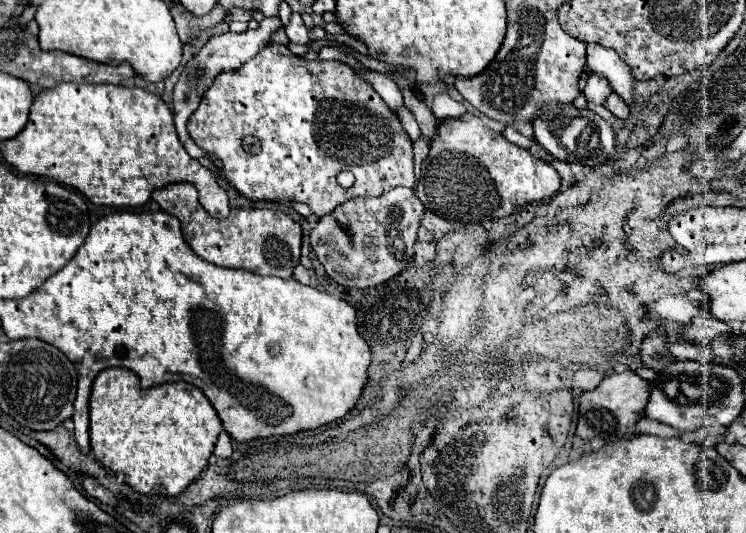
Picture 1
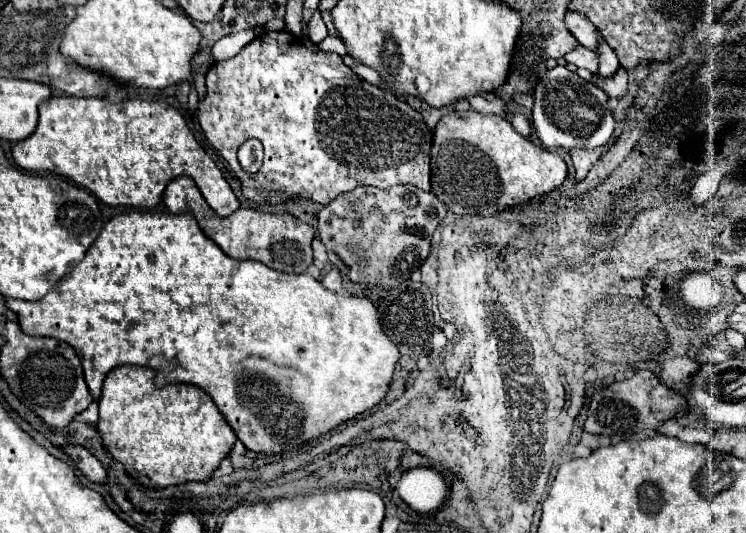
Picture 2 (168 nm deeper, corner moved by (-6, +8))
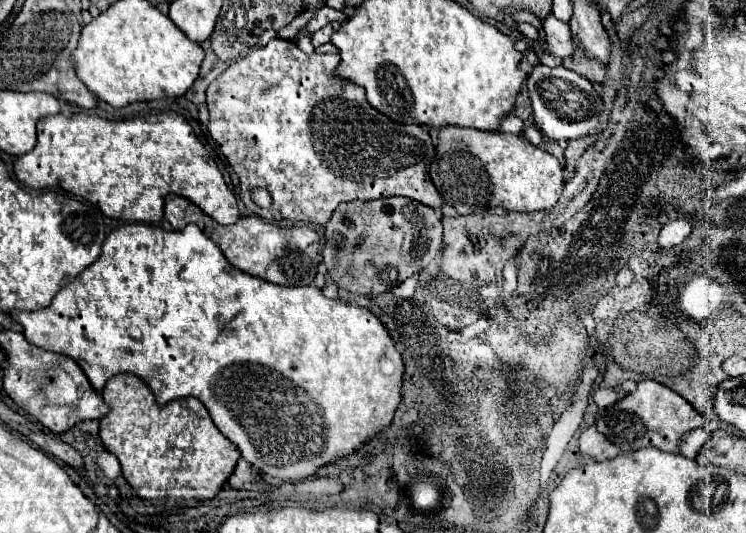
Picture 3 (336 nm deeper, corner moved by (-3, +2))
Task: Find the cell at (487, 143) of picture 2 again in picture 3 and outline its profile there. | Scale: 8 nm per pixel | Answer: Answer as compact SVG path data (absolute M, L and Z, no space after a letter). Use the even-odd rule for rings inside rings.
M445 126L439 130L437 156L431 164L431 180L443 200L459 214L485 212L493 206L515 212L547 210L557 204L565 186L563 166L559 160L533 146L523 136L481 132L459 126Z

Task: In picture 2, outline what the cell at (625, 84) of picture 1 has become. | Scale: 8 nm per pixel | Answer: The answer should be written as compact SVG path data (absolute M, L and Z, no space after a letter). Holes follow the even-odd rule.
M566 12L566 28L572 30L572 34L576 36L576 40L586 46L588 50L596 52L598 50L598 40L600 40L600 32L598 28L594 28L592 22L588 22L584 16L580 16L578 12Z

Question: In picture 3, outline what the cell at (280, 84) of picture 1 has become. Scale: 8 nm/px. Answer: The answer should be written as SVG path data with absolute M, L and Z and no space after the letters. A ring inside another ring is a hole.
M275 38L271 40L267 46L261 48L253 48L247 56L235 60L223 74L219 74L207 88L207 110L209 110L209 134L211 138L217 142L217 146L221 148L221 152L225 154L225 158L229 160L229 164L233 166L235 174L239 176L241 182L241 198L245 202L245 206L265 218L265 220L291 220L291 222L307 222L307 224L319 224L325 226L333 214L333 210L345 202L345 200L377 200L383 196L409 196L429 208L433 208L435 212L439 212L441 208L441 196L435 190L431 178L429 178L429 166L435 158L435 148L431 142L431 136L427 132L425 126L403 126L403 124L395 124L389 122L389 118L385 118L381 112L373 110L365 98L365 90L341 82L341 78L335 76L335 68L339 64L339 54L305 54L299 50L299 46L291 40L283 40L283 38ZM255 188L265 188L271 194L271 206L269 208L259 208L253 198L251 198L251 190Z

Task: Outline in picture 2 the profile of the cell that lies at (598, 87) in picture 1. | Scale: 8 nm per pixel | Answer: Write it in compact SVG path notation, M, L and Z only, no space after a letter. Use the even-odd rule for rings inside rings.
M600 42L598 58L600 58L600 70L598 70L598 74L600 74L602 78L610 78L610 76L614 76L616 70L620 68L616 54L612 52L612 48L610 48L606 42Z

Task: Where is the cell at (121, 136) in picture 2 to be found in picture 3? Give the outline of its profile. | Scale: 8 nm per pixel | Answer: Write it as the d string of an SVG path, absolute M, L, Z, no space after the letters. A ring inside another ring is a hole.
M162 112L127 122L111 122L89 114L79 114L71 118L55 114L43 118L37 124L37 144L33 152L19 156L15 160L13 172L17 180L29 186L31 190L43 190L53 186L63 188L95 204L105 216L125 222L159 224L163 220L163 200L167 194L177 194L191 200L207 216L211 216L223 226L235 224L239 220L237 198L225 184L215 160L199 142L187 120L175 112Z

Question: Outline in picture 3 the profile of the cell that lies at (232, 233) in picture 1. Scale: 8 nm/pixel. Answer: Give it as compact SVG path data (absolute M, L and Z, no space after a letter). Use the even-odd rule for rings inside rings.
M169 194L165 198L165 220L173 226L173 230L183 230L187 224L195 222L225 254L229 264L241 272L247 272L251 276L257 276L261 280L279 284L279 286L307 286L313 284L317 266L319 266L319 254L321 254L321 242L313 228L309 226L295 226L295 228L279 228L275 224L269 224L261 220L259 216L239 218L233 226L221 226L207 214L203 214L201 208L197 208L193 202Z

